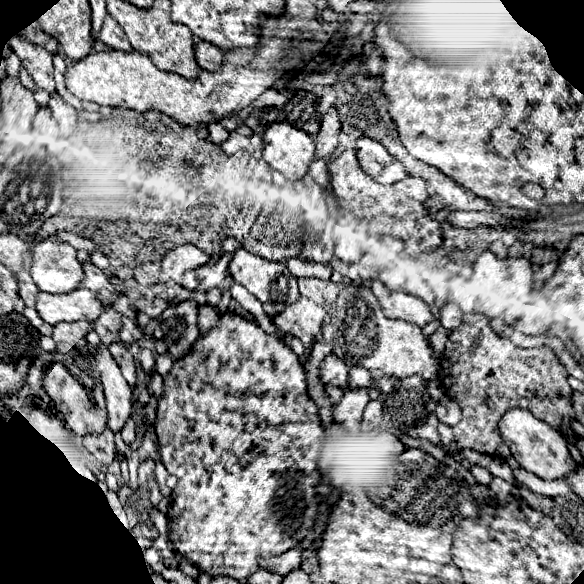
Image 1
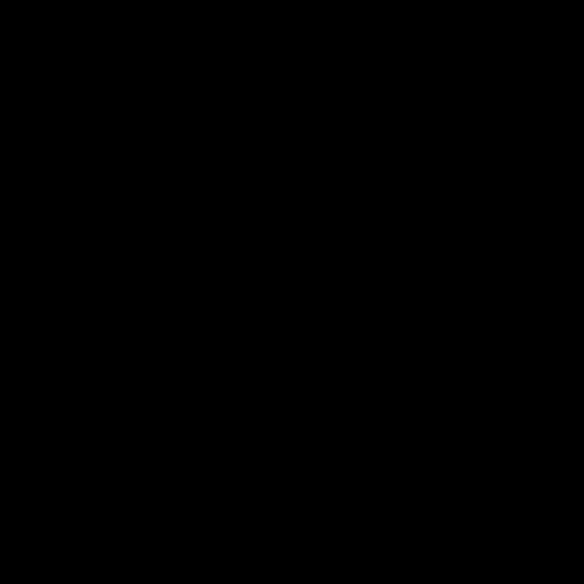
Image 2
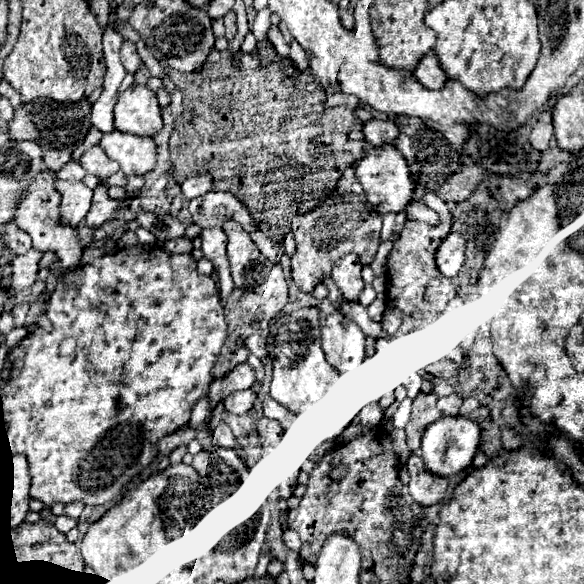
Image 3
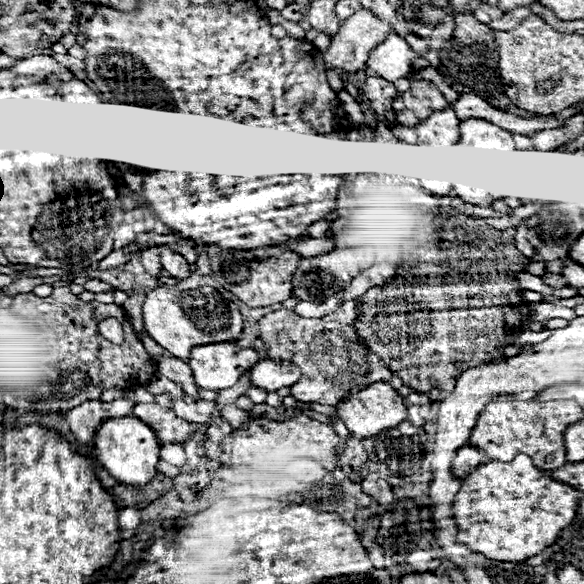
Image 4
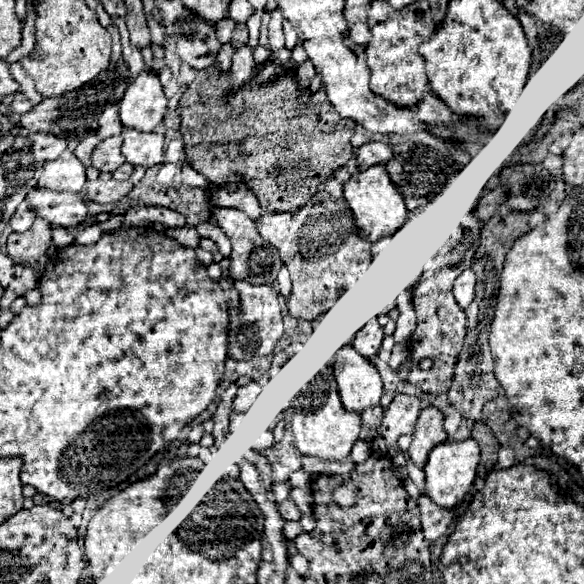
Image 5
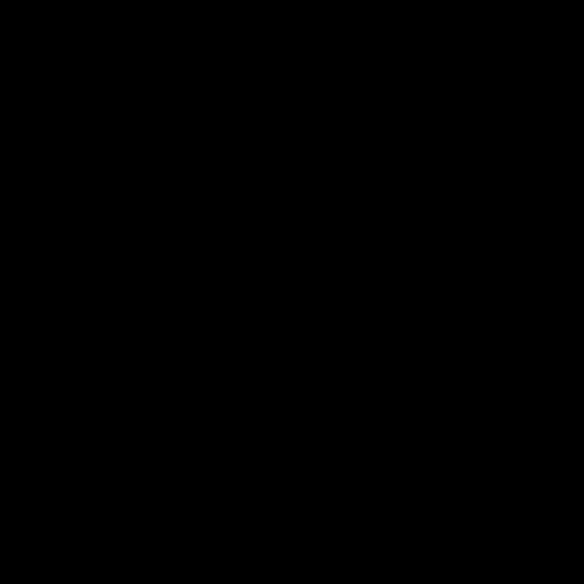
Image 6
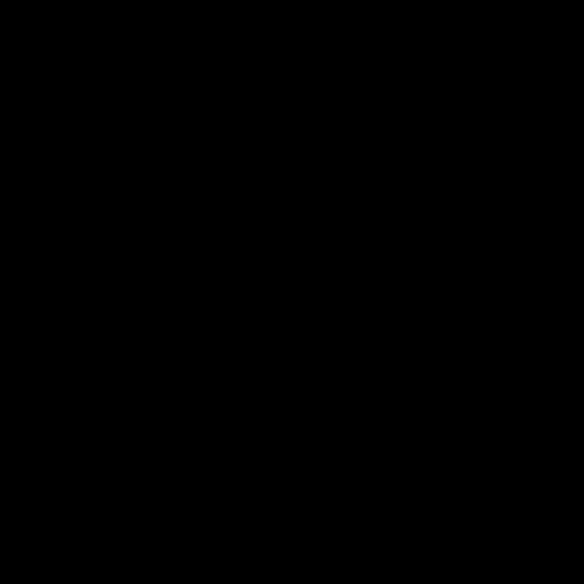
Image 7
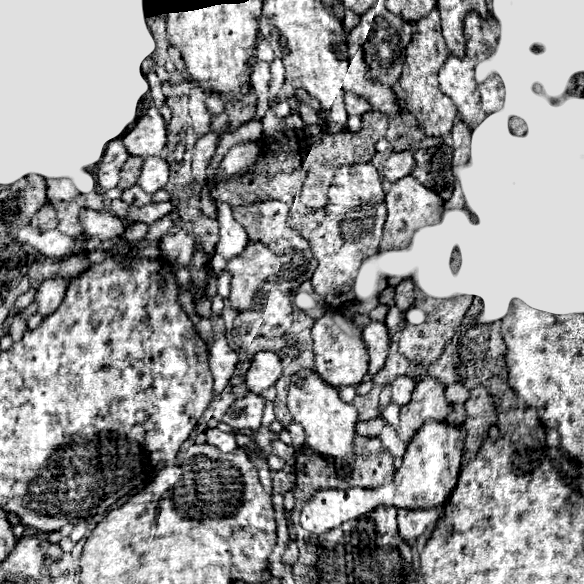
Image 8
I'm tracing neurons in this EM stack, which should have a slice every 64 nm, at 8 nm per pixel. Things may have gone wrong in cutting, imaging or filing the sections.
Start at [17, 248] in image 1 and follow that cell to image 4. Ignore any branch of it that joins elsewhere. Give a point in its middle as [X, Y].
[543, 141]

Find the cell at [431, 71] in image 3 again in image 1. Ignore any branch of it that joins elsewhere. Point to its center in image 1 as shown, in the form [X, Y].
[210, 57]

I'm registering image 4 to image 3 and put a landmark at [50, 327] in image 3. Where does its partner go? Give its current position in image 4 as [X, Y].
[271, 43]

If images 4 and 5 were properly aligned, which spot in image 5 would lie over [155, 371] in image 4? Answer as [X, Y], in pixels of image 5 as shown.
[379, 449]

